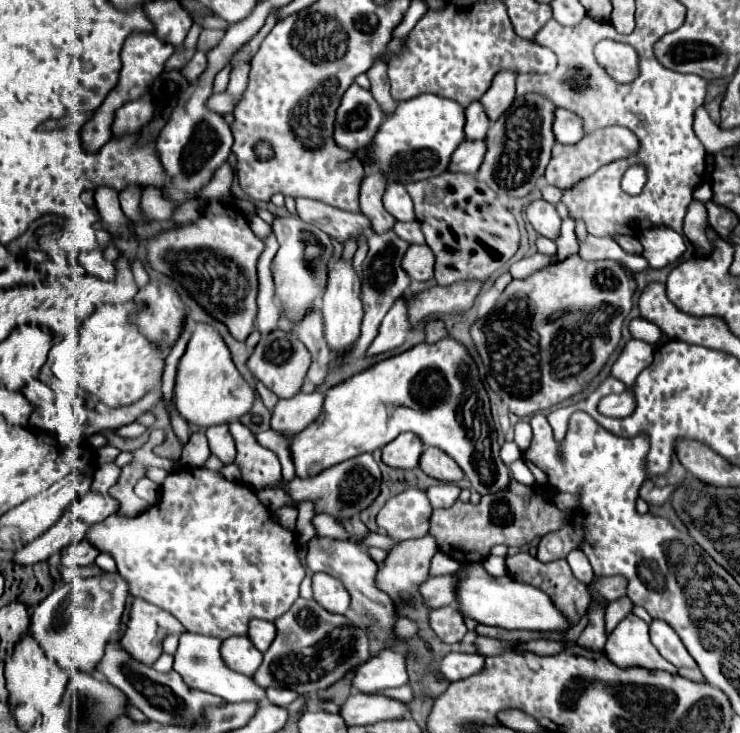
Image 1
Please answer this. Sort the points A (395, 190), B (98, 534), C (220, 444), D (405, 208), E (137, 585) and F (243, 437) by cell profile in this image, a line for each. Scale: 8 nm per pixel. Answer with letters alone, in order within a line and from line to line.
A D
B E
C
F

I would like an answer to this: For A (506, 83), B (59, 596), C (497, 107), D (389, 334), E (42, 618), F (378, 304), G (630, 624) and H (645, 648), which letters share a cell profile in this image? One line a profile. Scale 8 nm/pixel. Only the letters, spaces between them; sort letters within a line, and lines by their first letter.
A C
B E
D
F
G H

